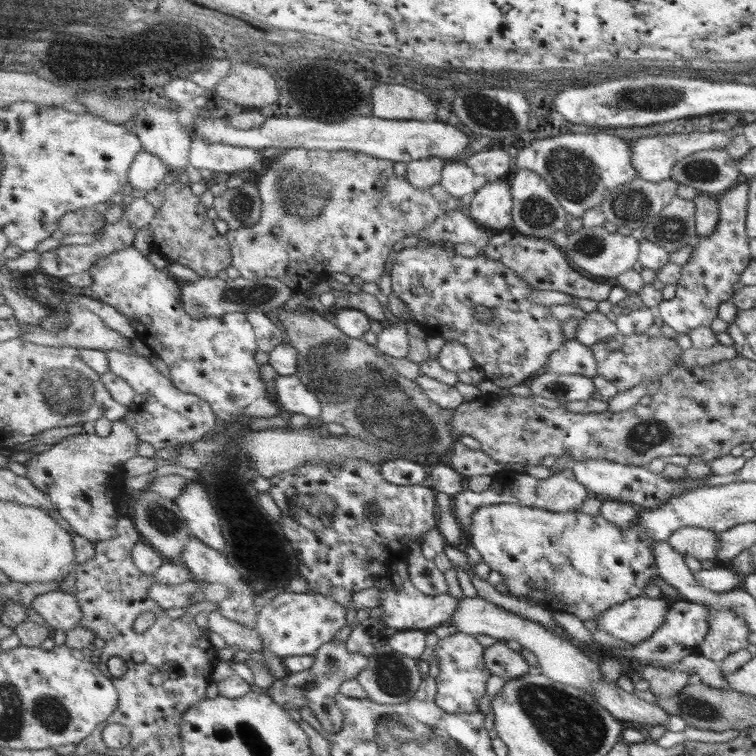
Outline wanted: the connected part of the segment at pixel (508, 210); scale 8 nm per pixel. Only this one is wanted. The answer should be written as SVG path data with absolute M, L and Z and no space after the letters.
M508 179L488 181L475 193L471 204L471 217L480 226L505 232L511 230L515 221L515 196Z

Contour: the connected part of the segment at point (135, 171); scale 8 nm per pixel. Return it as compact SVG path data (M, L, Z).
M142 151L132 165L130 184L141 191L158 190L162 188L162 180L172 173L166 161L152 152Z

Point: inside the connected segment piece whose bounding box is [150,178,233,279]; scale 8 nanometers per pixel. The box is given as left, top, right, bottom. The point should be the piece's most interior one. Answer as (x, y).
(183, 232)

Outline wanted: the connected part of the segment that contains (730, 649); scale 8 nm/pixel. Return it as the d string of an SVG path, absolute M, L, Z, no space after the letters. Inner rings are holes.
M714 605L708 608L708 636L702 646L698 647L698 654L719 662L728 655L751 647L748 642L750 629L746 621L732 609L718 609Z

